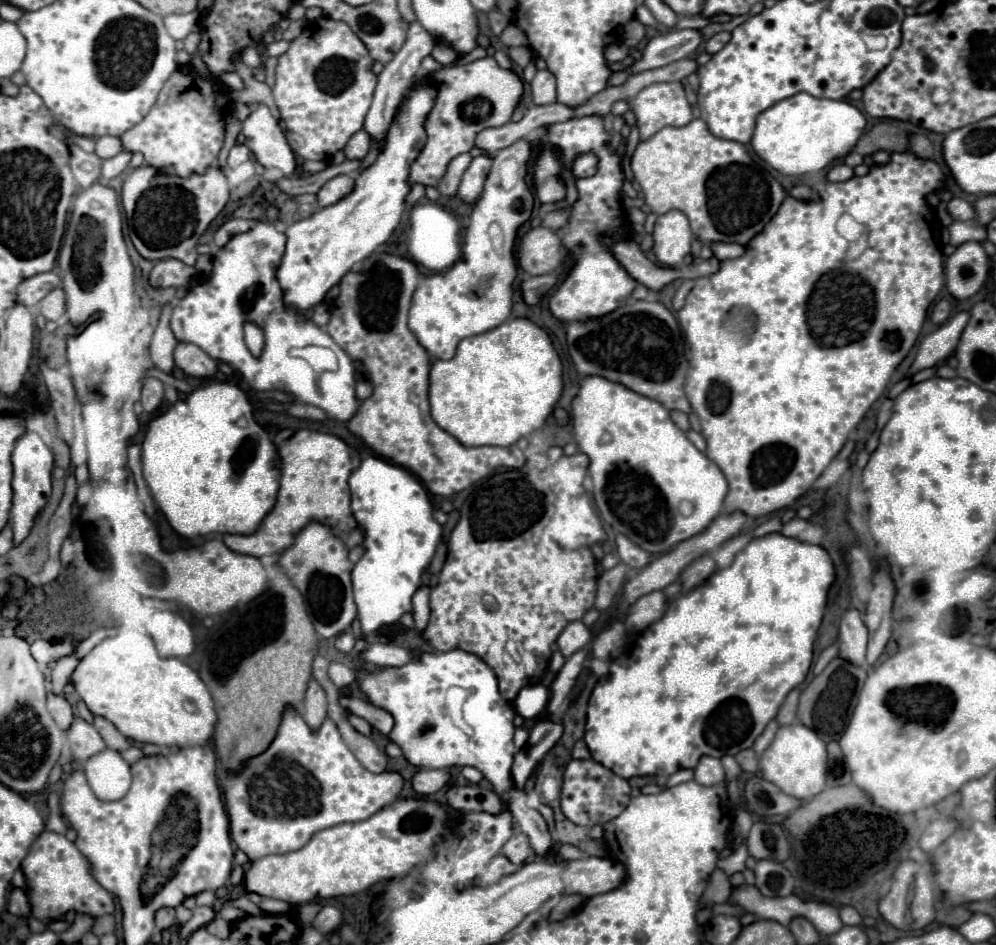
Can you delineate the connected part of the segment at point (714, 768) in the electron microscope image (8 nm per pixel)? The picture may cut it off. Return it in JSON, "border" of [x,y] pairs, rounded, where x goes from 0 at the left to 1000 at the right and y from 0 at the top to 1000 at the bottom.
{"border":[[[705,801],[703,807],[701,807],[701,812],[699,812],[697,826],[703,829],[703,831],[709,831],[709,833],[727,829],[727,812],[725,812],[723,803]]]}

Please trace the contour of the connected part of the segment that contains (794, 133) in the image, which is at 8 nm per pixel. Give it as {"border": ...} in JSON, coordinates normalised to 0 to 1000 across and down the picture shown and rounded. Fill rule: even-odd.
{"border":[[[799,98],[781,107],[761,122],[755,158],[787,185],[809,185],[833,177],[837,170],[847,168],[861,151],[869,137],[869,124],[861,113],[851,107],[821,105],[813,98]]]}

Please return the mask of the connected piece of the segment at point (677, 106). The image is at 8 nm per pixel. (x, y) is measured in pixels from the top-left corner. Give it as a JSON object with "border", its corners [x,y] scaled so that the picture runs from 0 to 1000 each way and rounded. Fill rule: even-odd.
{"border":[[[683,86],[655,88],[631,111],[639,122],[639,134],[643,134],[643,149],[649,149],[667,134],[687,134],[695,128],[695,115]]]}

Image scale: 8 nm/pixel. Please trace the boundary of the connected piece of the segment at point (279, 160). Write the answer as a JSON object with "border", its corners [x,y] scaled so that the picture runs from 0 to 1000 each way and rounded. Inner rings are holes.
{"border":[[[259,111],[243,128],[243,143],[261,175],[279,177],[287,185],[293,185],[297,179],[295,162],[285,145],[285,139],[267,111]]]}

